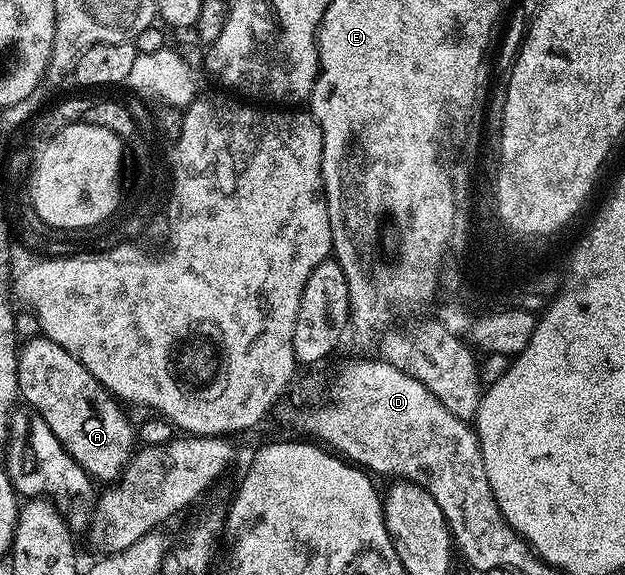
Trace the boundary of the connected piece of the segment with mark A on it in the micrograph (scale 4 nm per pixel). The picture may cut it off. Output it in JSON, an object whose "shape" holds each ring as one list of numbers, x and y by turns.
{"shape":[[37,337,29,340,18,352,18,393,19,396,46,422,46,427,53,438,64,445,64,449,78,462,90,478,95,481,101,479,117,480,131,466,132,456,135,454,136,427,130,424,125,415,123,404,107,391,68,349,56,345,51,339]]}

